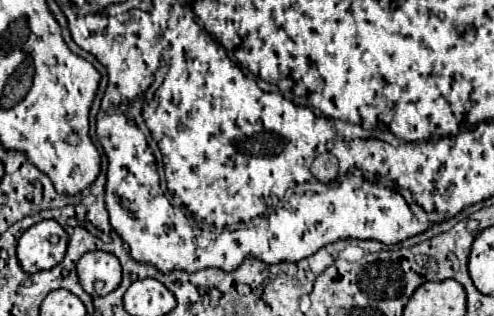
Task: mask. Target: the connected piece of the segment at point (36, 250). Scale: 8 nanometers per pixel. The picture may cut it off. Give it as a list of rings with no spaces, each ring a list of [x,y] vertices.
[[[40,221],[32,225],[18,243],[18,259],[26,273],[56,267],[68,247],[68,233],[56,221]]]

